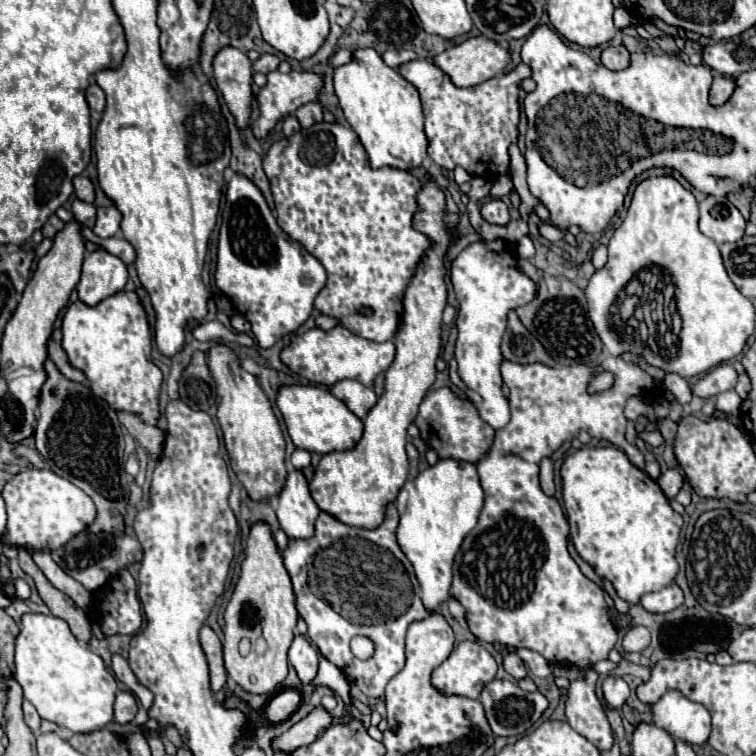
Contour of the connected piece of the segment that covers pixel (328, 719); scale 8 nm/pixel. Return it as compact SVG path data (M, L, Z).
M322 705L312 709L302 721L298 721L296 725L292 725L284 735L274 739L274 749L292 753L294 749L302 747L302 745L310 745L312 741L316 741L332 723L332 715L330 711L326 711Z

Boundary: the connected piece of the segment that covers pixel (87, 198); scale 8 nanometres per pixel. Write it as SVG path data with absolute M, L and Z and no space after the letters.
M76 175L74 177L74 193L80 201L84 203L94 203L94 185L86 175Z

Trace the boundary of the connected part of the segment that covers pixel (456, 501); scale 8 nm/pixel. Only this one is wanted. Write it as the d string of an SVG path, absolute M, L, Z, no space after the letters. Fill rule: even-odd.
M440 459L436 465L422 471L414 481L406 481L400 489L396 507L400 513L398 545L410 559L420 589L422 601L428 611L436 611L438 605L450 595L452 561L464 537L476 527L480 509L484 503L484 491L476 465L470 461Z

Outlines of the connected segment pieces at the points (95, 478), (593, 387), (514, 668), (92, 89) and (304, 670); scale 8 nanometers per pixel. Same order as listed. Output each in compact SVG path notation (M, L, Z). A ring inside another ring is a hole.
M50 359L44 363L44 371L48 377L40 389L40 415L34 431L36 449L56 475L80 487L94 501L98 517L90 533L110 533L112 529L122 535L126 529L124 517L130 499L130 477L124 469L124 435L118 415L106 401L94 397L84 383L62 377Z
M602 373L602 375L596 375L594 379L592 379L592 383L590 383L590 393L596 393L596 391L604 391L604 389L608 389L612 385L612 375L610 373Z
M506 653L506 655L504 655L502 665L504 665L506 673L510 673L514 679L522 679L522 677L526 677L526 675L528 675L528 673L526 673L524 663L520 661L520 657L518 657L516 653Z
M92 83L92 85L86 89L86 101L88 101L88 105L90 105L92 111L98 111L98 113L104 111L104 105L106 105L104 91L102 91L96 83Z
M296 635L292 641L292 647L288 651L288 659L294 665L300 681L304 685L312 683L312 679L316 677L318 671L318 653L314 649L314 645L308 641L308 637Z

